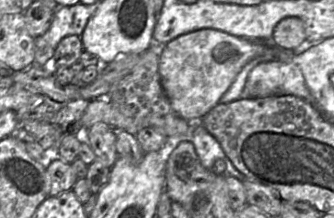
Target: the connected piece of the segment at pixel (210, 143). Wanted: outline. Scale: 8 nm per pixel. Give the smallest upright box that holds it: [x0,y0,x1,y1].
[189,124,245,182]

